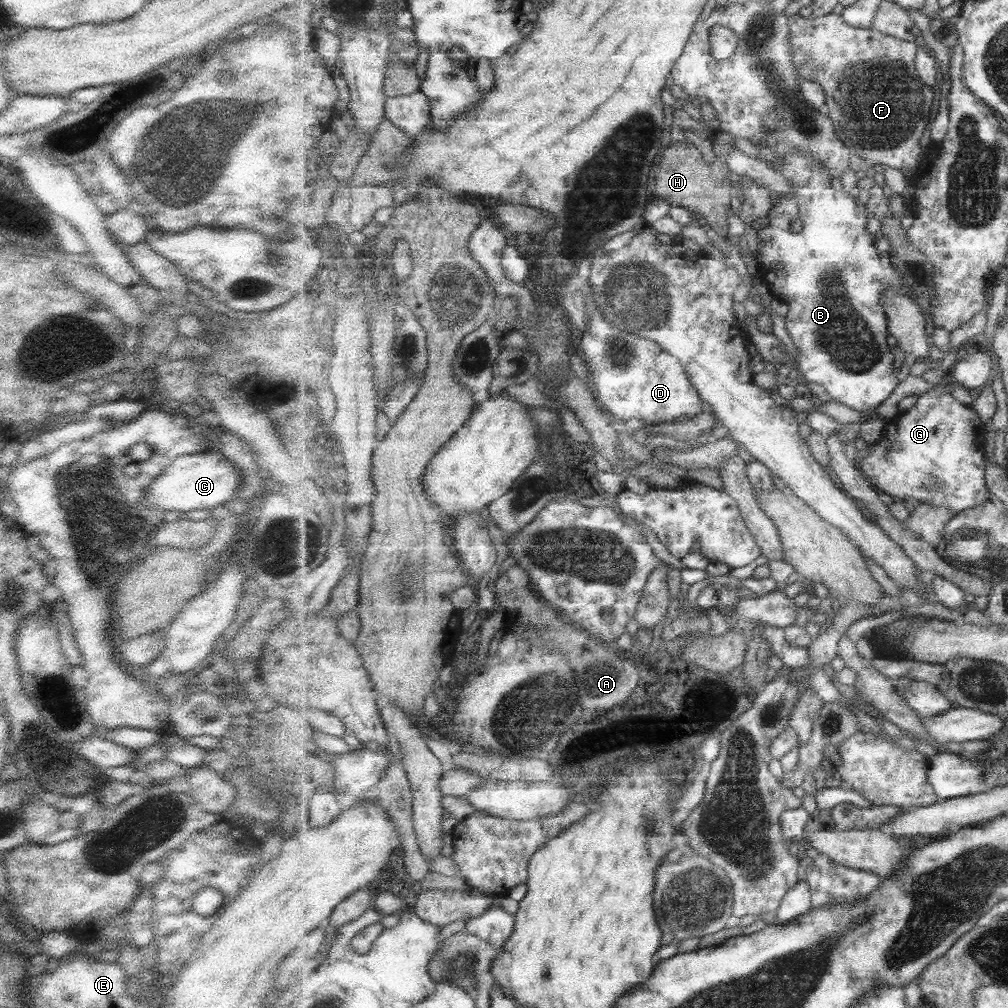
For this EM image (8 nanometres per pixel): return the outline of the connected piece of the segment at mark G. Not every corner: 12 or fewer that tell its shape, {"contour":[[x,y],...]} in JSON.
{"contour":[[946,384],[857,468],[895,502],[990,501],[988,430]]}

